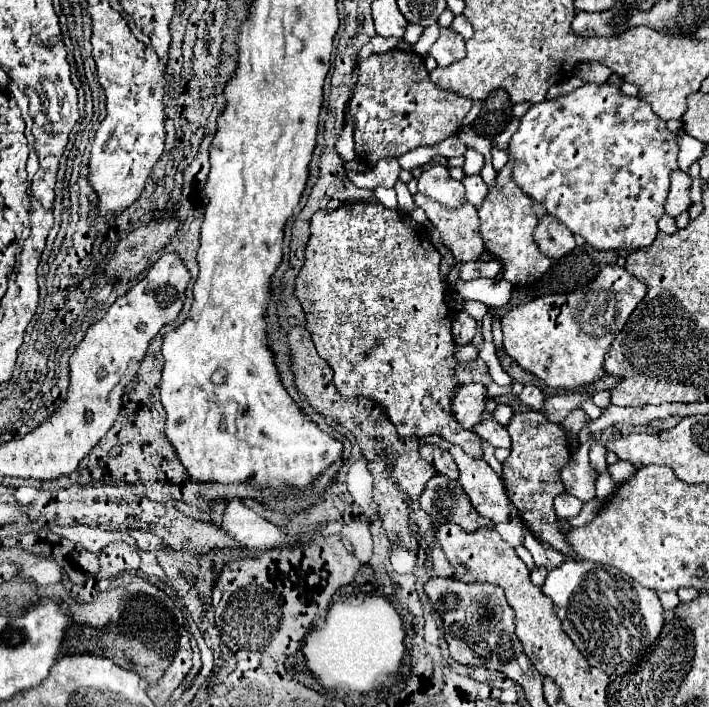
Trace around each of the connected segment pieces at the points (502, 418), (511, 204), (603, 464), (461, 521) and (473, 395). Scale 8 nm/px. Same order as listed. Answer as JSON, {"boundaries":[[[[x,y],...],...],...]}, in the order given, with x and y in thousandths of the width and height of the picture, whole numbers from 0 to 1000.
{"boundaries":[[[[708,571],[708,574],[702,574],[702,577],[694,583],[694,588],[697,588],[697,594],[700,594],[702,600],[714,603],[714,600],[719,597],[719,591],[722,591],[722,577],[714,574],[714,571]]],[[[717,229],[702,243],[700,262],[688,272],[683,286],[674,291],[674,308],[677,308],[674,328],[683,339],[683,351],[688,359],[694,359],[708,371],[711,396],[722,399],[725,405],[742,405],[762,396],[776,382],[779,365],[767,362],[750,337],[750,328],[759,317],[759,306],[750,294],[750,283],[733,266],[725,266],[722,229]]],[[[843,624],[841,625],[831,641],[831,649],[834,659],[843,668],[843,670],[848,670],[849,668],[856,666],[856,653],[855,653],[855,641],[856,636],[853,632]]],[[[612,670],[604,679],[592,702],[592,716],[618,741],[640,738],[660,752],[680,744],[697,744],[691,736],[674,730],[674,724],[663,719],[663,707],[657,707],[652,687],[640,679],[629,679],[623,670]]],[[[654,543],[643,552],[638,563],[638,588],[640,594],[657,605],[666,608],[669,600],[677,594],[683,583],[685,569],[685,552],[680,543]]]]}

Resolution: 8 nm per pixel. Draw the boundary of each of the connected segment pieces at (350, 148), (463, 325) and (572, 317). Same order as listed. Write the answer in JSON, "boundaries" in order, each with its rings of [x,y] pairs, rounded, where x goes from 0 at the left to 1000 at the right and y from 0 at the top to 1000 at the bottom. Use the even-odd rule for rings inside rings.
{"boundaries":[[[[494,164],[485,167],[485,178],[482,178],[482,187],[480,187],[480,195],[474,198],[474,215],[477,221],[485,226],[485,229],[494,229],[502,223],[502,215],[499,215],[499,198],[496,198],[496,184],[499,184],[499,173]]],[[[654,438],[646,441],[643,453],[638,455],[638,478],[643,487],[663,487],[671,470],[671,453],[660,447]]],[[[852,376],[838,399],[801,413],[801,416],[773,416],[725,433],[719,441],[708,447],[708,470],[711,470],[711,498],[731,512],[733,521],[750,526],[762,537],[767,537],[779,549],[815,549],[829,540],[838,540],[849,532],[849,509],[860,495],[866,475],[880,464],[886,447],[911,419],[914,407],[903,396],[897,396],[883,379],[874,376]]]]}

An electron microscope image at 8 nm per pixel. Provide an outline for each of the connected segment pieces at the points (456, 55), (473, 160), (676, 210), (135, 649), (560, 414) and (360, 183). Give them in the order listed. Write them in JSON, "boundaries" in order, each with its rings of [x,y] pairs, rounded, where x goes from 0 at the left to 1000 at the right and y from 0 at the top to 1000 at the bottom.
{"boundaries":[[[[621,40],[621,51],[609,62],[606,79],[612,79],[618,93],[635,93],[657,79],[657,57],[638,40]]],[[[660,209],[657,218],[654,218],[654,223],[657,223],[657,232],[652,238],[654,249],[663,249],[663,243],[669,243],[669,246],[680,243],[680,238],[683,238],[683,221],[677,215],[671,215],[669,209]]],[[[951,240],[948,243],[948,263],[945,263],[945,274],[939,280],[939,303],[942,306],[956,306],[965,297],[973,294],[973,263],[976,263],[976,252],[970,249],[970,243],[962,240]]],[[[186,843],[181,846],[169,874],[164,880],[150,883],[147,888],[130,891],[121,883],[102,883],[93,891],[90,925],[138,925],[155,931],[161,939],[192,950],[209,967],[220,967],[234,945],[240,942],[248,919],[251,919],[251,883],[243,866],[231,860],[231,854],[214,843]]],[[[807,554],[807,557],[784,557],[784,560],[773,560],[770,569],[764,571],[762,583],[776,594],[776,597],[793,597],[798,591],[801,583],[818,577],[818,569],[824,563],[832,563],[832,557],[818,557],[818,554]]],[[[539,223],[519,243],[502,243],[502,240],[488,238],[488,246],[491,246],[491,252],[494,252],[494,257],[499,263],[528,269],[530,263],[553,266],[559,260],[559,255],[561,255],[564,240],[567,238],[564,238],[559,223]]]]}

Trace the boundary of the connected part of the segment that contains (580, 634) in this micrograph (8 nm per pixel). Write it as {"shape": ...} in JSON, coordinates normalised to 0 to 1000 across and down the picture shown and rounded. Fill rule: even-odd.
{"shape":[[[801,789],[773,809],[764,837],[779,846],[781,866],[793,877],[795,894],[821,928],[835,942],[846,939],[860,959],[891,956],[891,942],[906,939],[906,928],[937,885],[937,860],[925,837],[906,832],[863,801]]]}

